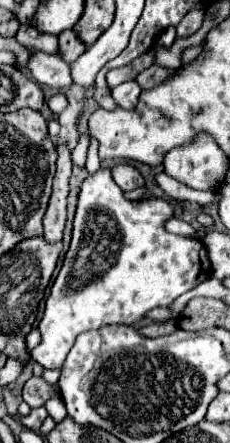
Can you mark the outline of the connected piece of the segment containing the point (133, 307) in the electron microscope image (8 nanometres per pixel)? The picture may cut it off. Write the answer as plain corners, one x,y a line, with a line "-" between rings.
102,167
98,173
88,175
82,181
72,243
66,253
64,265
52,285
50,297
46,299
44,317
38,323
42,343
32,349
34,361
38,361
44,369
60,367
80,333
106,325
134,325
150,309
168,307
176,297
194,289
202,279
210,277
210,261
202,241
194,237
172,235
164,229
164,221
172,217
172,209
174,207
162,199
128,201
122,195
122,189
114,183
108,167

